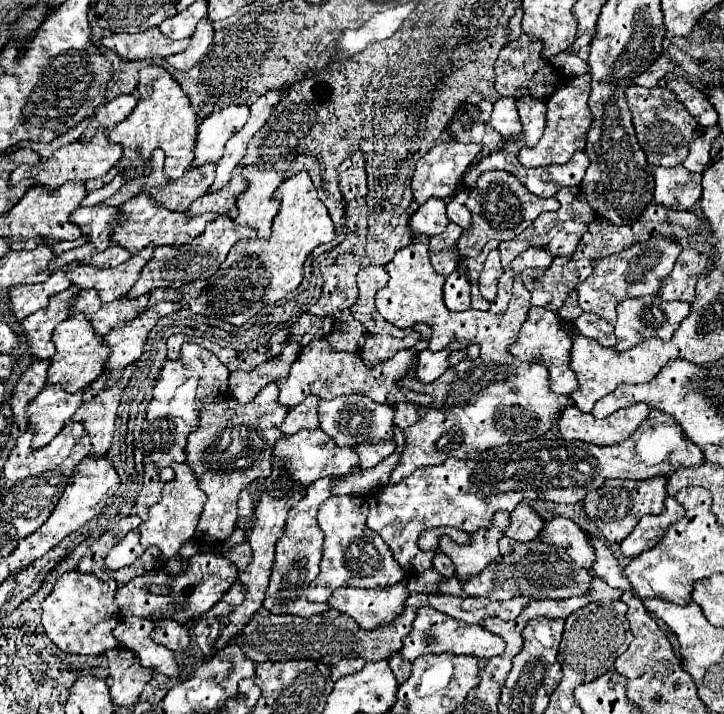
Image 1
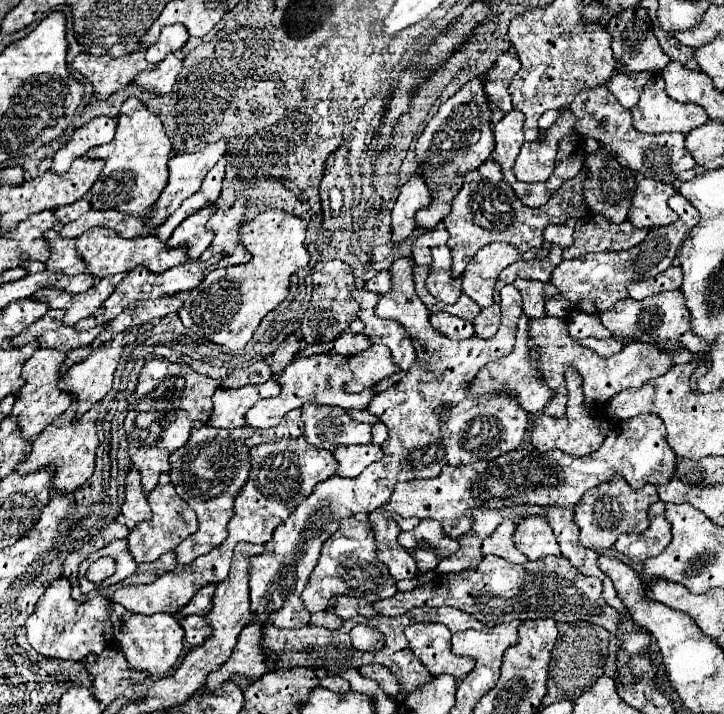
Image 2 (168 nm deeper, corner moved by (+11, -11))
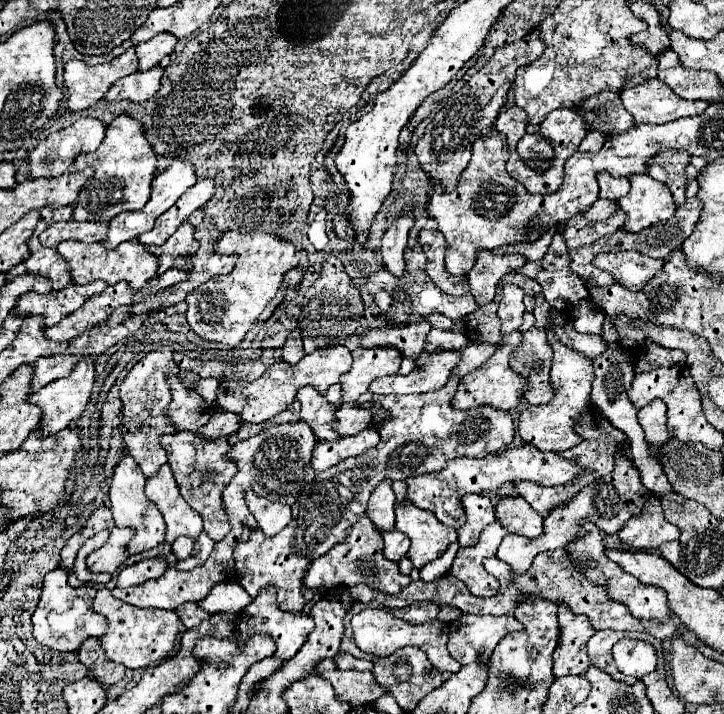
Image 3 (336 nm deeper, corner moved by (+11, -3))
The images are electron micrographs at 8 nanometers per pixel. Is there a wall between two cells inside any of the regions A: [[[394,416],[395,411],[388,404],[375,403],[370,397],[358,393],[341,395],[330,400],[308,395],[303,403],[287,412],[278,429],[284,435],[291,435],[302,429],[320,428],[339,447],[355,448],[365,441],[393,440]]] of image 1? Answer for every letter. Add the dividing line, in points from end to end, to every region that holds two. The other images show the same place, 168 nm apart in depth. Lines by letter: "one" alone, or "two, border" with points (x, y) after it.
A: two, border (320, 399), (317, 402), (317, 419), (320, 427)

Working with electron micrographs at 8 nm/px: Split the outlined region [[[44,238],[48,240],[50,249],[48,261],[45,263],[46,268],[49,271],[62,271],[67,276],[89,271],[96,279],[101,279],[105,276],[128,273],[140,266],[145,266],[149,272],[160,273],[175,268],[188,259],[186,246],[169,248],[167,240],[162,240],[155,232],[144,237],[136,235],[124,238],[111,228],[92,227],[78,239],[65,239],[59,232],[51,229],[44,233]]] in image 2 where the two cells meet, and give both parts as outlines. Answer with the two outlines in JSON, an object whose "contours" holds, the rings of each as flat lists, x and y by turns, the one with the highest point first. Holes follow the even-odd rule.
{"contours":[[[92,227,79,236,76,246,81,258,85,260,87,271,96,276,96,279,101,279,105,276,128,273,140,266,145,266,149,272,160,273,183,264,188,259,187,247,169,248,166,242,167,240,162,240,155,232,144,237,136,235,124,238,111,228]],[[56,230,44,233,45,240,49,242,49,258,45,266,49,271,62,271,67,276,74,276,87,272,84,258,77,251,77,239,65,239]]]}

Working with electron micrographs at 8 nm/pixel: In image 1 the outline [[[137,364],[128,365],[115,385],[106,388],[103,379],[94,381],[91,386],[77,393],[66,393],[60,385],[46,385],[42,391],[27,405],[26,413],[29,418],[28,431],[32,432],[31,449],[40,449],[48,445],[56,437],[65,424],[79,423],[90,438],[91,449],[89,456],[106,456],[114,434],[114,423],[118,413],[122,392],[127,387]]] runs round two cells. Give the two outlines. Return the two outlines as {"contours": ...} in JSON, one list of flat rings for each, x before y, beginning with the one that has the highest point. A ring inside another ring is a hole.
{"contours":[[[137,364,128,365,115,385,106,388,103,379,94,381,85,388,82,403,66,424,79,423,90,438,89,456,106,456,114,434,114,423,118,413,122,392,127,387]],[[46,385,27,405,31,449,40,449,56,437,82,403,84,390,66,393,60,385]]]}

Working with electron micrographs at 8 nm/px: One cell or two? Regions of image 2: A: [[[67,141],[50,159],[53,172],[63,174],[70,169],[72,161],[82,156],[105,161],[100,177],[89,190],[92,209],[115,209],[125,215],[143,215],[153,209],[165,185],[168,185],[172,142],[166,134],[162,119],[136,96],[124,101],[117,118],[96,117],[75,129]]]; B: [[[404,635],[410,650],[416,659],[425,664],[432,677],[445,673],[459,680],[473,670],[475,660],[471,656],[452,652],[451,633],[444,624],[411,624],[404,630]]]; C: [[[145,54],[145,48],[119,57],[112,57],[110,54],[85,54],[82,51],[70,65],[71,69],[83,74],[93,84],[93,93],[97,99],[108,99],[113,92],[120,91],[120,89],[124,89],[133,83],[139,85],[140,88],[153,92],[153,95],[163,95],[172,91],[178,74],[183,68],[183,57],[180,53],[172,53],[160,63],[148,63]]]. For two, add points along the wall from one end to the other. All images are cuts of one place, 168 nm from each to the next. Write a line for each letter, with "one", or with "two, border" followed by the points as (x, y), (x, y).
A: two, border (117, 118), (113, 137), (103, 144), (92, 147), (85, 155)
B: one
C: two, border (157, 63), (155, 67), (141, 71), (134, 78), (134, 82)

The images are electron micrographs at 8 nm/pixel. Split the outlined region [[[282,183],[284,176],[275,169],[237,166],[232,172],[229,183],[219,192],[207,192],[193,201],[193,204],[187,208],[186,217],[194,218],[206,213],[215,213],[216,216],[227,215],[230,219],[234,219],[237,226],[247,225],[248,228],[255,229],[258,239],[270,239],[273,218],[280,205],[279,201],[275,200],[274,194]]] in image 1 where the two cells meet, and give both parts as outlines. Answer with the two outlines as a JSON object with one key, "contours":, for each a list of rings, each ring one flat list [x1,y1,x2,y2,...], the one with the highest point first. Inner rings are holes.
{"contours":[[[237,166,232,172,229,183,223,189,219,192,207,192,193,201,193,204,187,208,186,217,194,218,206,213,215,213,216,216,227,215,230,219,236,219,238,214,236,198,243,193,247,185,241,172,241,166]],[[252,166,243,167,241,176,247,185,236,198,238,214,234,223,255,229,260,240,270,239,273,218,280,205,274,194,279,185,284,183,284,176,275,169]]]}

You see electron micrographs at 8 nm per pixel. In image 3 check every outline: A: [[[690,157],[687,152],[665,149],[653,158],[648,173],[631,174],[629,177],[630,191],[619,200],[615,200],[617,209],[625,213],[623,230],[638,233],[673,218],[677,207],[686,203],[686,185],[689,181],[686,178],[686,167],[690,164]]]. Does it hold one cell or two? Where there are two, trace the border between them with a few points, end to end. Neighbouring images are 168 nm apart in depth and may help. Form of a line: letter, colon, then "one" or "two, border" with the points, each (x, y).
A: two, border (647, 175), (658, 179), (667, 187), (673, 203), (677, 206)

